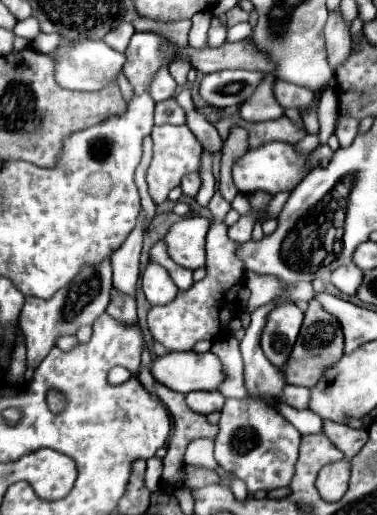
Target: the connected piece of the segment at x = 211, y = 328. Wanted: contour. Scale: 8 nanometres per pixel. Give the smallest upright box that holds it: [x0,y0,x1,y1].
[147,191,245,351]

